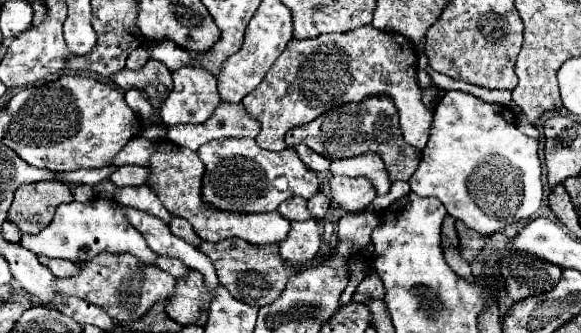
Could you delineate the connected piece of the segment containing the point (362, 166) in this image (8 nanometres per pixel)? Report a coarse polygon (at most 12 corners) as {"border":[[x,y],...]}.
{"border":[[377,153],[331,161],[333,175],[369,177],[379,195],[391,181]]}

